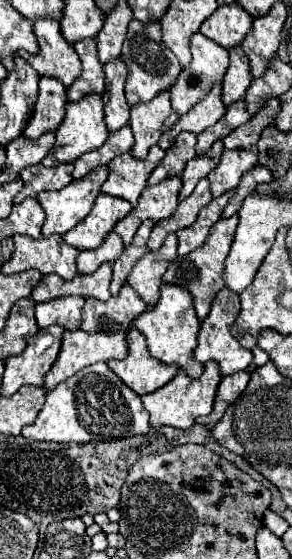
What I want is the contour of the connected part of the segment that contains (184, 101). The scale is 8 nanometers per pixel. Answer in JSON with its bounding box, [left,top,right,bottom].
[170,32,228,116]

